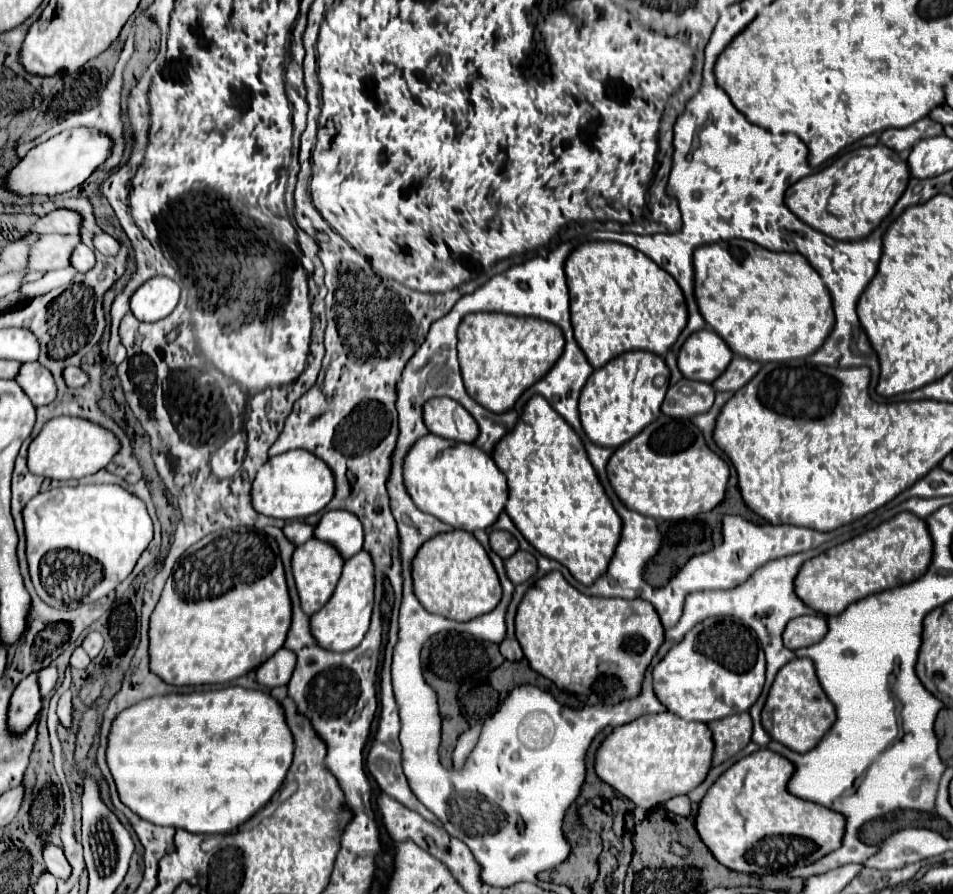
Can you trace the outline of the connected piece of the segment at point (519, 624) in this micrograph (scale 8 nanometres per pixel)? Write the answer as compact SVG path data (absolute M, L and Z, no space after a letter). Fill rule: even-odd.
M549 572L525 592L515 614L515 636L523 648L525 658L529 660L529 666L541 676L555 682L557 688L573 692L583 704L597 704L597 702L613 704L637 696L643 672L663 642L663 626L661 620L657 618L655 608L641 598L609 600L609 598L585 596L579 590L575 590L561 576L561 572Z

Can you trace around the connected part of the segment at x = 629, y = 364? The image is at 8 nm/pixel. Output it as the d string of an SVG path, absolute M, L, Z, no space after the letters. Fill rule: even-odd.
M625 352L593 370L579 396L579 418L587 438L599 446L619 448L637 436L661 414L661 402L669 388L669 368L653 352Z

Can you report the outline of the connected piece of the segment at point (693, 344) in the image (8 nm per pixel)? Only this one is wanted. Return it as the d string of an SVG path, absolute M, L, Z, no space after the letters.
M703 328L693 332L677 354L677 366L687 380L713 382L729 366L733 352L721 342L713 330Z

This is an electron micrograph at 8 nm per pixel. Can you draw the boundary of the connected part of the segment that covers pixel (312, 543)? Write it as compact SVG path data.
M311 538L309 542L295 548L293 558L291 558L291 572L293 572L297 592L299 592L301 610L307 616L321 610L321 606L325 606L325 602L331 598L331 594L335 590L335 584L337 584L337 578L341 576L341 566L343 566L343 558L327 542Z

